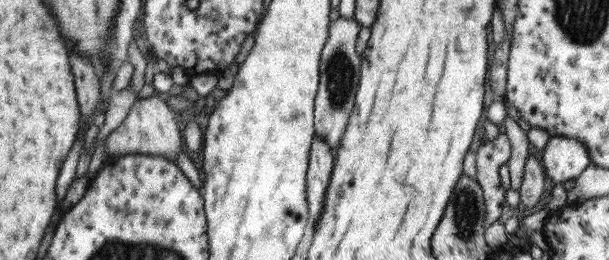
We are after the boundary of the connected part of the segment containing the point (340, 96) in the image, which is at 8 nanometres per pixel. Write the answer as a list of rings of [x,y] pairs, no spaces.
[[[337,17],[329,22],[328,35],[320,50],[318,64],[318,87],[314,96],[314,127],[315,138],[323,139],[335,156],[336,148],[348,124],[349,113],[354,110],[354,96],[360,72],[360,57],[355,53],[355,38],[360,24],[354,19]]]

